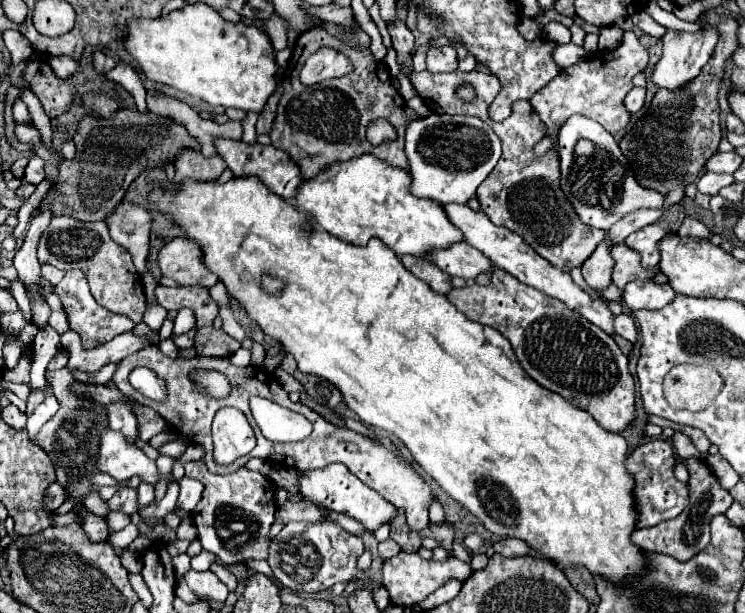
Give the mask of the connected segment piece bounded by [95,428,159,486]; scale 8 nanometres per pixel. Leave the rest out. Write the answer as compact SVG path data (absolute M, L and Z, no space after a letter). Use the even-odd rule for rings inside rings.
M105 428L99 438L97 470L113 476L117 482L125 482L125 476L139 476L143 482L155 486L159 482L159 470L139 446L125 442L121 432Z

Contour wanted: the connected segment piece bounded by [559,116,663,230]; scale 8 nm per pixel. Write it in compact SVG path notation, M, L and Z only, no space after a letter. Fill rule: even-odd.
M571 116L559 130L559 160L561 160L561 188L569 196L571 204L585 224L601 230L609 230L617 220L635 212L637 208L661 208L663 196L637 184L629 162L621 154L613 136L595 120L585 116ZM579 140L593 144L591 154L577 154L575 146Z

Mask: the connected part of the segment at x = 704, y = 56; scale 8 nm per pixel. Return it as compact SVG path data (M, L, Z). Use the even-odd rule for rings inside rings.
M707 24L705 28L701 28L695 34L689 32L679 32L679 30L667 30L667 34L663 36L663 56L661 60L655 64L655 70L651 74L651 80L655 86L665 88L665 90L681 90L689 80L693 80L703 64L707 64L707 60L713 54L713 48L719 40L719 32L713 24Z

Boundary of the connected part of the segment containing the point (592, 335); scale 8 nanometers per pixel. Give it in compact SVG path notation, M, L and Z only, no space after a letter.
M503 270L493 272L491 282L487 286L473 284L461 290L455 288L447 296L447 300L453 302L469 320L499 330L511 342L523 370L537 384L551 392L557 392L577 408L589 412L595 418L595 422L605 430L623 432L635 420L635 380L629 374L629 360L623 356L623 352L611 336L607 336L595 324L589 324L589 320L585 320L581 314L569 308L565 310L565 306L559 300L553 300L543 292L529 288L527 284L521 284L517 278L509 276L509 272Z

